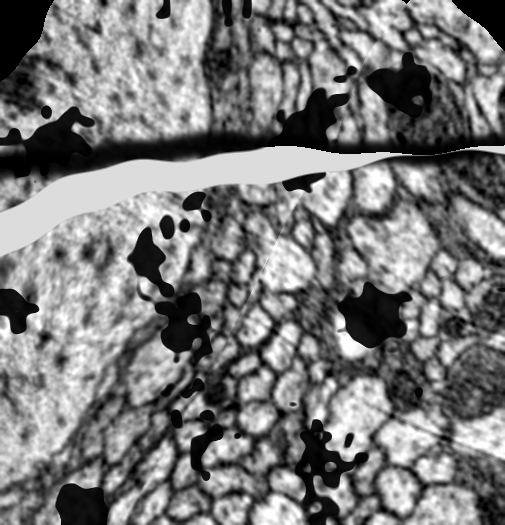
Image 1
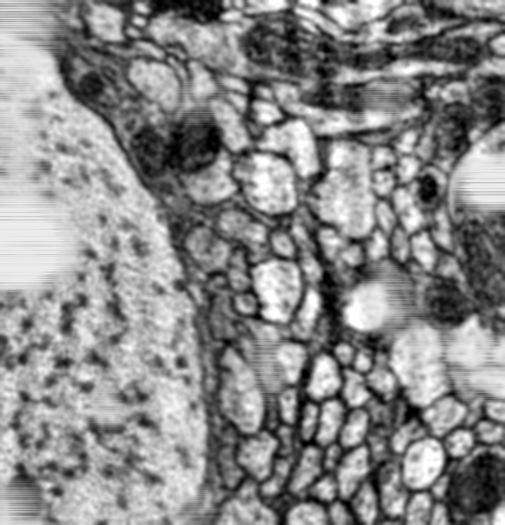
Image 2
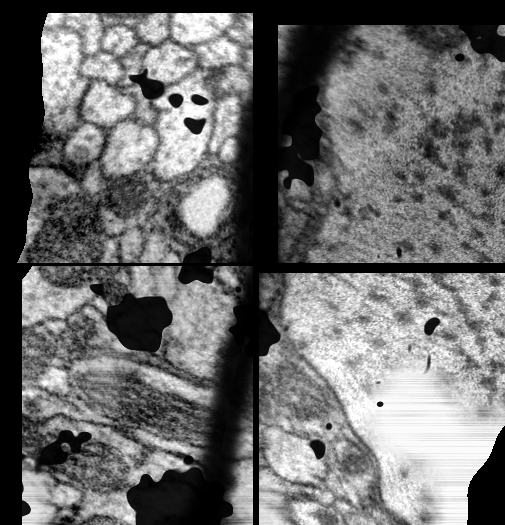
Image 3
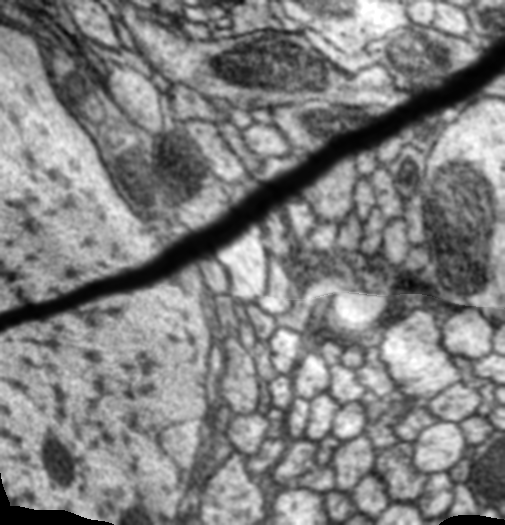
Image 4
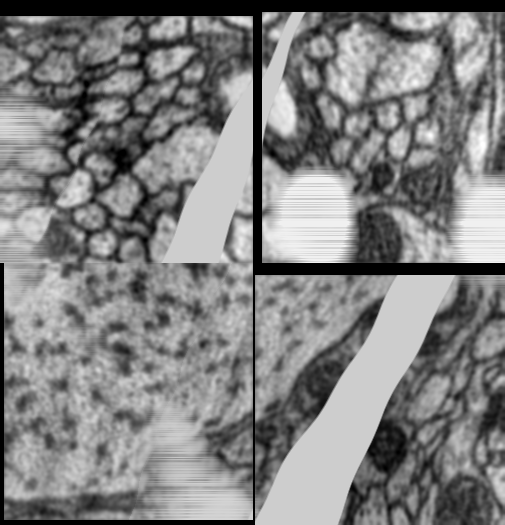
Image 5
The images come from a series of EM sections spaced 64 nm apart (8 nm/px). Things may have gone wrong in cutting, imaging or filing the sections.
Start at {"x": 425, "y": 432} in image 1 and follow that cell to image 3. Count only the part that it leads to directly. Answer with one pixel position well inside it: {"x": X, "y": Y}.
{"x": 128, "y": 149}

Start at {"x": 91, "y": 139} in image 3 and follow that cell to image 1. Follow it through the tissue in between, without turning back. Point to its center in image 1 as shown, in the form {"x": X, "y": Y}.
{"x": 436, "y": 467}

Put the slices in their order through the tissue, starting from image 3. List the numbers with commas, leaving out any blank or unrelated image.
3, 4, 2, 5, 1

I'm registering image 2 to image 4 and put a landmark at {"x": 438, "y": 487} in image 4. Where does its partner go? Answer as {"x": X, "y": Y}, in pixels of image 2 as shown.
{"x": 417, "y": 510}

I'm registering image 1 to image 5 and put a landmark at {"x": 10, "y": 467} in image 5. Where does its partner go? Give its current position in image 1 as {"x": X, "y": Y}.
{"x": 38, "y": 424}

